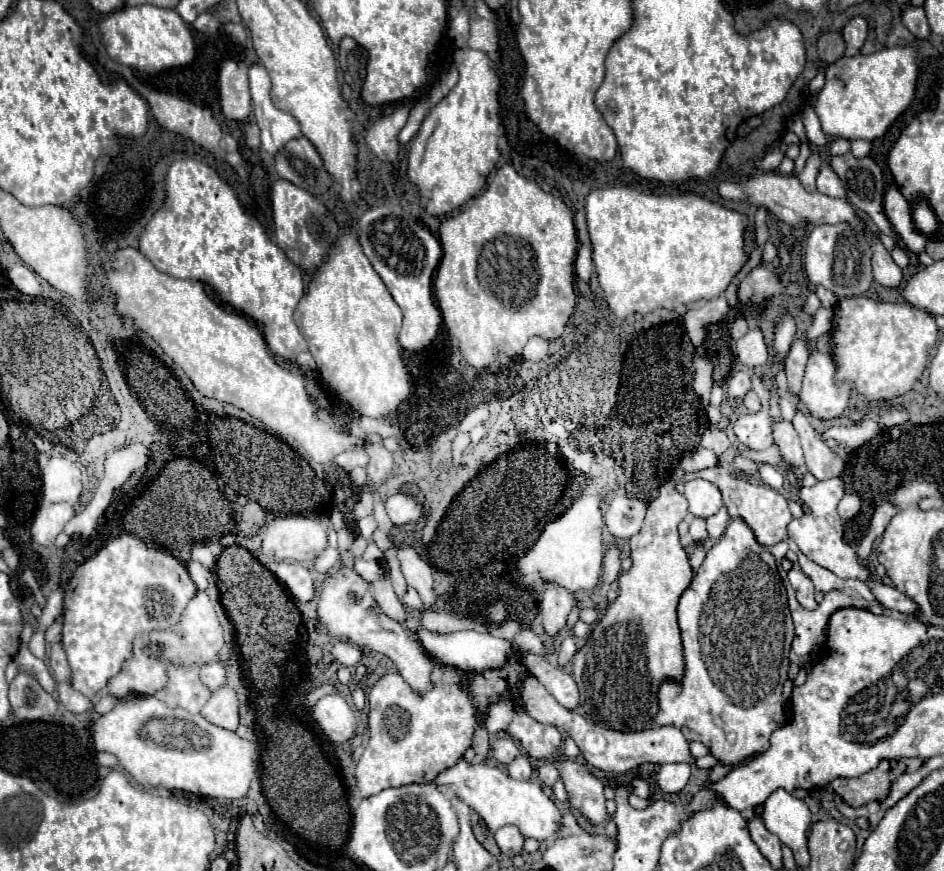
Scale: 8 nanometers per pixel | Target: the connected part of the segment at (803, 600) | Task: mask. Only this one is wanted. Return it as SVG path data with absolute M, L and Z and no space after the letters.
M790 570L788 572L788 578L792 582L792 588L796 590L796 598L798 602L806 608L806 610L816 610L818 602L814 600L814 584L812 580L804 574L804 572L798 572L798 570Z

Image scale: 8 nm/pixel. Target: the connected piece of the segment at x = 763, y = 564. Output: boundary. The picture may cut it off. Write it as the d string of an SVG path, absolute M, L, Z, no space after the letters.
M730 518L728 528L708 550L692 584L680 596L678 626L684 646L684 676L678 684L664 682L660 686L662 698L654 724L676 726L690 742L698 740L706 744L722 764L738 764L748 756L766 752L770 734L786 722L782 686L788 678L788 652L794 628L776 560L766 546L756 542L752 528L742 518Z

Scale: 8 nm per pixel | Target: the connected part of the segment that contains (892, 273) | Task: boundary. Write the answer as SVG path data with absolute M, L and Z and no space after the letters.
M874 236L872 240L872 268L874 268L874 280L884 286L884 288L894 288L898 290L904 282L904 274L902 270L892 262L892 256L886 252L886 248L882 246L882 242L878 240L878 236Z

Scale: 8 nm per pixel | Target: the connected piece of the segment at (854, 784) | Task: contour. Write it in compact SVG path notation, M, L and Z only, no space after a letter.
M882 760L880 766L858 778L836 778L830 786L850 806L864 806L870 800L884 800L890 792L890 762Z

